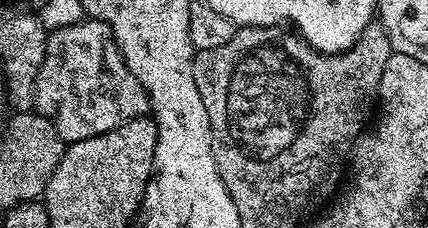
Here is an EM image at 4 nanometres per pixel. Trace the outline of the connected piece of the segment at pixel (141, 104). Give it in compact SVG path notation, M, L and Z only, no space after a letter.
M82 19L47 35L43 62L35 80L34 108L51 118L65 143L89 139L148 112L147 93L123 61L106 21Z

